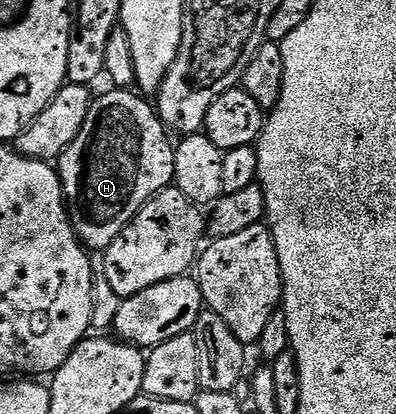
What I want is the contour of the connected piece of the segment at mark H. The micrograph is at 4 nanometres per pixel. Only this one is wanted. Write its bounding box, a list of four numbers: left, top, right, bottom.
[58,89,176,253]

